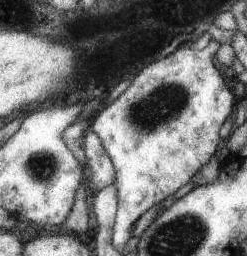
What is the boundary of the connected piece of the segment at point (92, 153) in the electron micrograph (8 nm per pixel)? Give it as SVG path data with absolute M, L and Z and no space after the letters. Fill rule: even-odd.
M88 130L84 135L83 150L87 159L87 183L94 191L101 191L114 184L114 163L106 152L102 139L93 131Z

